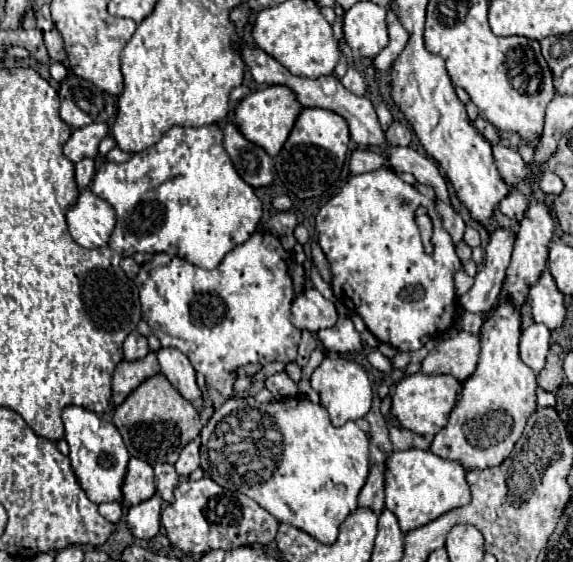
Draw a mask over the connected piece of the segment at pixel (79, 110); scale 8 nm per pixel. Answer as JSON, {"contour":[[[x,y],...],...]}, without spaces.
{"contour":[[[72,72],[62,80],[58,94],[60,118],[74,130],[92,122],[110,122],[116,116],[116,98]]]}

